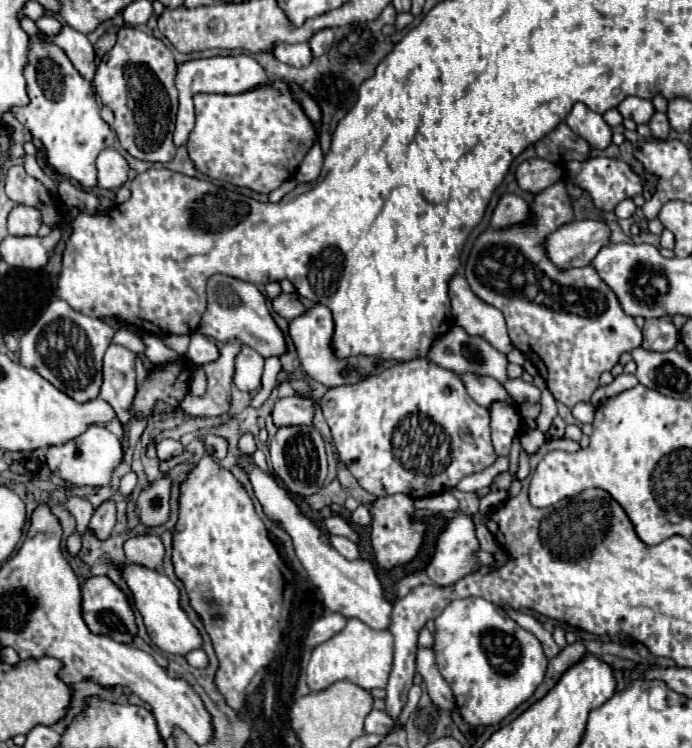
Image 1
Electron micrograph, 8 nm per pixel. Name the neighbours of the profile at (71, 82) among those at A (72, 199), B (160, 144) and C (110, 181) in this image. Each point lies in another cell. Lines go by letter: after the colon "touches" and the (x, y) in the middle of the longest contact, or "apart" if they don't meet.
A: touches (75, 183)
B: touches (95, 94)
C: touches (96, 165)

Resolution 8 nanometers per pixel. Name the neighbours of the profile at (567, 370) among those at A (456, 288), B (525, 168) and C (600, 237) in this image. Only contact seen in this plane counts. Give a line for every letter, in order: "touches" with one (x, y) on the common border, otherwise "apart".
A: touches (492, 306)
B: touches (548, 186)
C: touches (551, 260)

